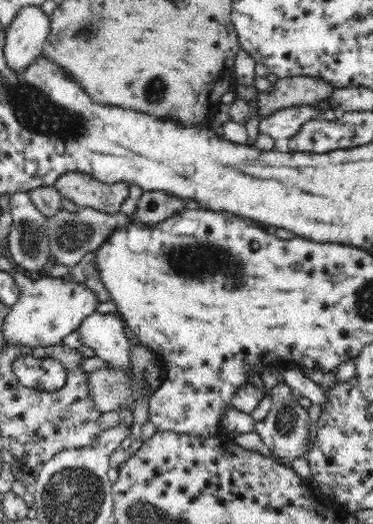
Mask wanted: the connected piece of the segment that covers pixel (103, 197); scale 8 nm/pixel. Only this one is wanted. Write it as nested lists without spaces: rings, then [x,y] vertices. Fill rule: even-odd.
[[[67,172],[53,184],[61,196],[77,204],[78,208],[92,208],[104,213],[120,213],[122,202],[129,196],[127,182],[108,184],[92,175]]]

